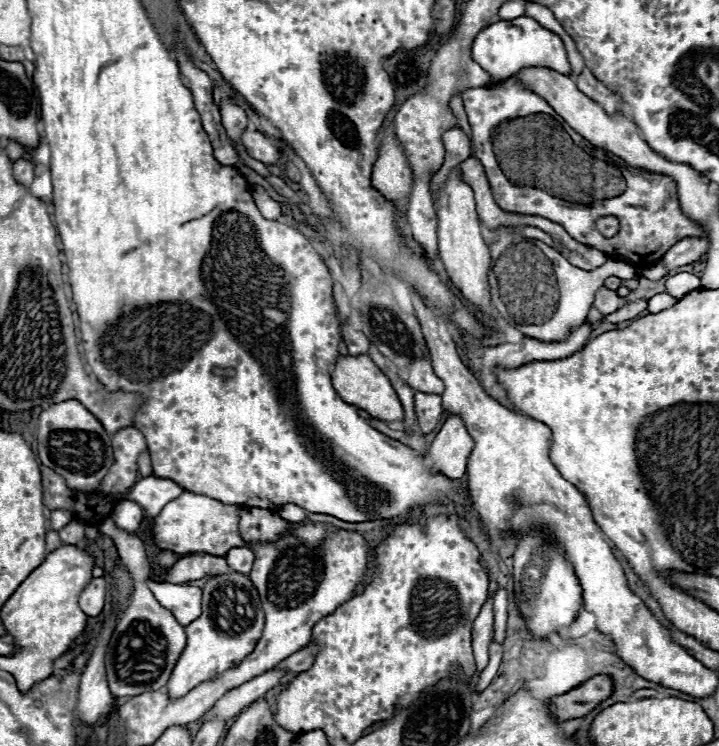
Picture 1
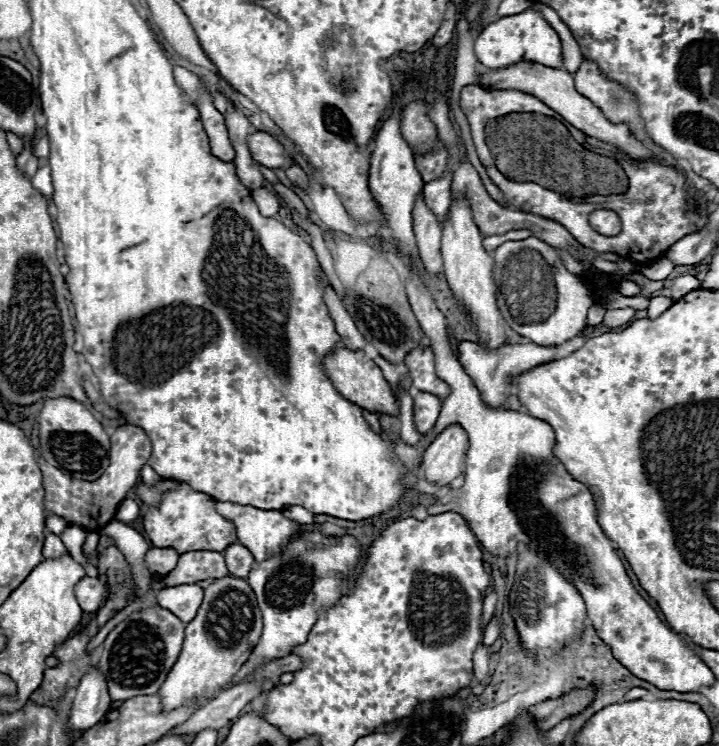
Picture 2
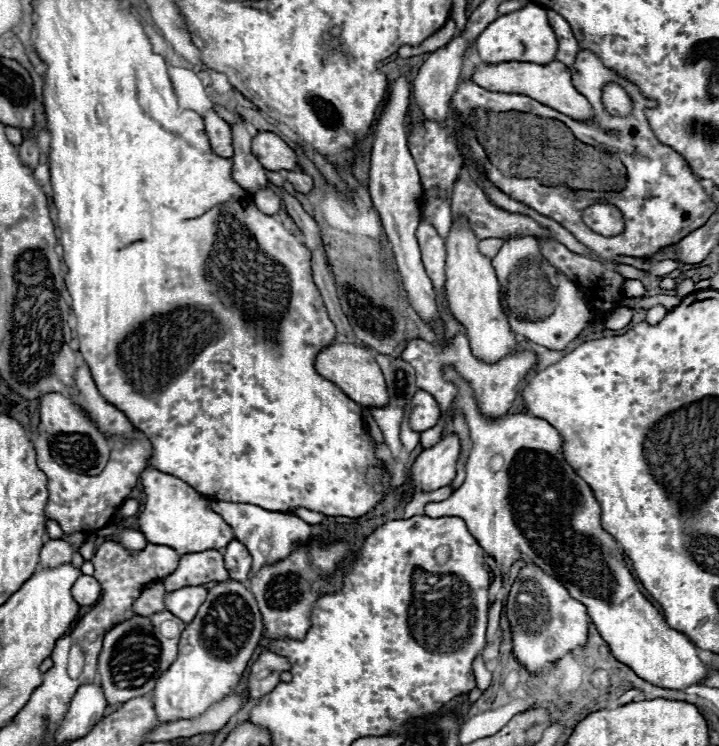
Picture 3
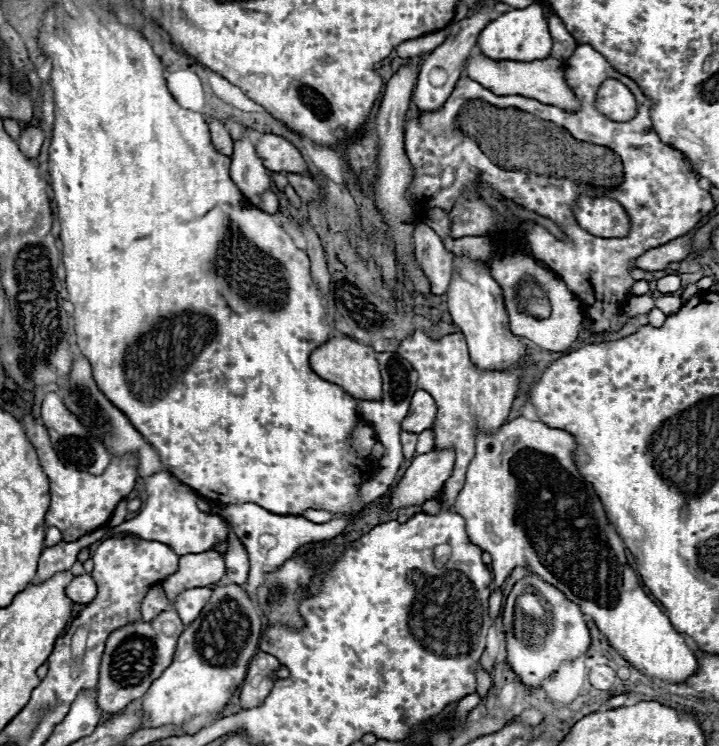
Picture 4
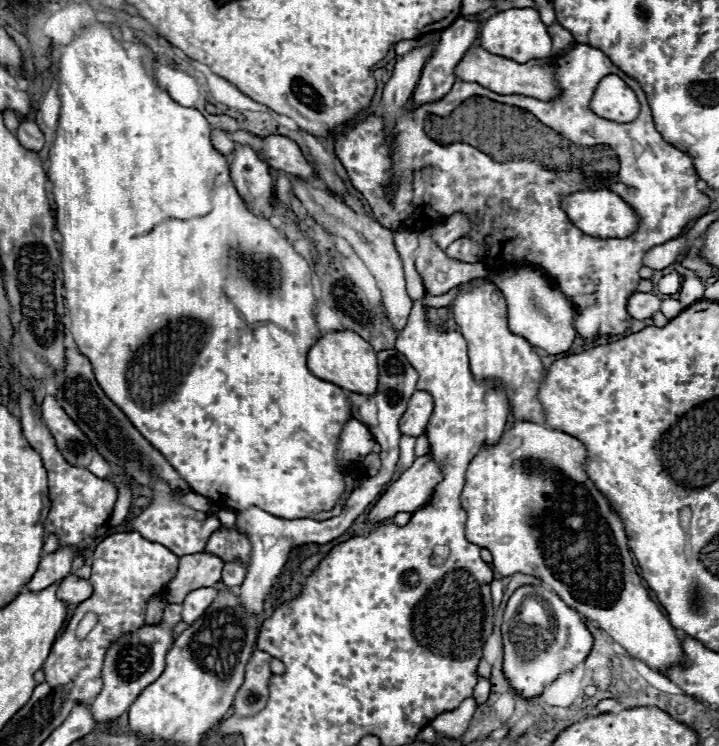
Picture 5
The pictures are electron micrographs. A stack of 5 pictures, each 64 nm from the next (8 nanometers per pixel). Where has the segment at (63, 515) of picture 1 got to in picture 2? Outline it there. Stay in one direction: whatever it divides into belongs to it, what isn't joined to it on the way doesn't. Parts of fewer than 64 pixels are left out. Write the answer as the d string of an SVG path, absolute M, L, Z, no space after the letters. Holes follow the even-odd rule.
M50 514L48 518L46 518L46 528L52 532L52 534L62 534L62 530L68 526L68 522L64 520L64 518L60 518L60 516L56 516L56 514Z

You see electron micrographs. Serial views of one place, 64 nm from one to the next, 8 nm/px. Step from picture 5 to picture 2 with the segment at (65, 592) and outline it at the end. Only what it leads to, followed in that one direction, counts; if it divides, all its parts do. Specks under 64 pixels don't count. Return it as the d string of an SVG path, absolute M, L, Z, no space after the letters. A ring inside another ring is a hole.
M84 578L76 584L76 598L78 598L78 604L84 612L88 614L94 614L102 602L104 602L104 594L106 594L106 584L98 578Z

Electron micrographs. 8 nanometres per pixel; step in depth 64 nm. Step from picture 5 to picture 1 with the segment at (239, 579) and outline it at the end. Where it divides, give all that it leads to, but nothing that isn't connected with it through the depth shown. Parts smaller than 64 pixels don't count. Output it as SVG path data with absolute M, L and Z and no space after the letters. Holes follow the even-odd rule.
M232 548L226 554L226 562L232 570L236 572L244 572L248 574L252 570L252 562L254 562L254 552L250 548Z

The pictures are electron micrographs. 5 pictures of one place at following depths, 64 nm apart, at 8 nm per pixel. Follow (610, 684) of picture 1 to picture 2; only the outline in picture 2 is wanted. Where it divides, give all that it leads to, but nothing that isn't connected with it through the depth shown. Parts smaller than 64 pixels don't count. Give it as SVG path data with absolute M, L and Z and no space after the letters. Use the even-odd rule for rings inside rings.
M586 686L586 688L580 688L580 690L570 690L564 696L550 698L546 702L530 706L528 710L538 720L540 730L550 730L552 726L562 722L564 718L576 716L582 710L586 710L594 702L594 698L596 698L596 688Z

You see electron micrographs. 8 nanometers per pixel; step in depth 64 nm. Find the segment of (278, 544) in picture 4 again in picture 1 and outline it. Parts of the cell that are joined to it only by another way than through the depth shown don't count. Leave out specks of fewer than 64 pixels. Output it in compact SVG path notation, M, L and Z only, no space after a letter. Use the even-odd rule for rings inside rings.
M240 508L240 532L246 542L278 540L288 530L288 522L272 510Z

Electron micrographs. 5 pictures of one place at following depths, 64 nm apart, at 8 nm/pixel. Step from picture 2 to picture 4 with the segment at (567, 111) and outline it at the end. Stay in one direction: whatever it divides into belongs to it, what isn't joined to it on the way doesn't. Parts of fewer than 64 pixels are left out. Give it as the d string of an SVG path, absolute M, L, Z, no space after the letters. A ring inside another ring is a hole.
M478 54L470 58L464 66L466 76L470 76L474 82L482 84L490 92L498 96L510 96L510 94L520 94L526 98L534 98L542 104L558 106L562 110L576 112L580 108L580 100L572 92L572 88L566 82L564 76L564 62L556 58L546 58L546 60L534 60L534 62L514 62L514 60L488 60L486 56Z

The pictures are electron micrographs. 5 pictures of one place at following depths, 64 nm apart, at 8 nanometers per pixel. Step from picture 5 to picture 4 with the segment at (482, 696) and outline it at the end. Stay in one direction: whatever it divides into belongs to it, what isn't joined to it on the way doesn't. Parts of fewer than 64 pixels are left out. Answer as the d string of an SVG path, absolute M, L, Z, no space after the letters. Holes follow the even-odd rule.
M478 664L478 668L476 668L476 680L478 680L478 688L476 688L476 692L480 694L480 696L486 696L486 692L488 692L488 688L492 686L492 676Z

